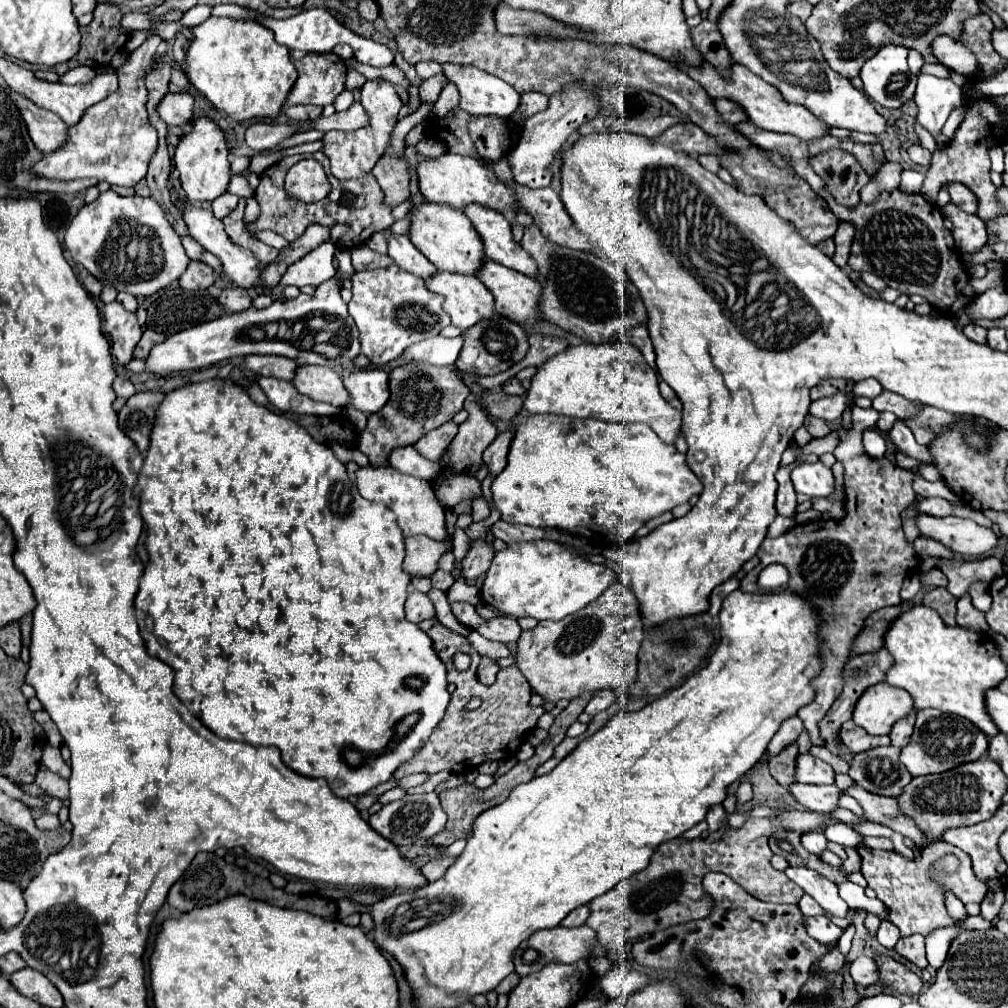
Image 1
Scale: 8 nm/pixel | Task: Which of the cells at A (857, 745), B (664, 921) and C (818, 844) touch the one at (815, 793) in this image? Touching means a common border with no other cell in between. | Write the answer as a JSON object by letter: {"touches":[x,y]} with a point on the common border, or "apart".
{"A":"apart","B":{"touches":[821,812]},"C":"apart"}

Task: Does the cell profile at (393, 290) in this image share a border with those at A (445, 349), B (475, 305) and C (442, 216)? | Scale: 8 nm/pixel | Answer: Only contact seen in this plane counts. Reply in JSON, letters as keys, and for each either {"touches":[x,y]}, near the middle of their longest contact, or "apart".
{"A":{"touches":[419,342]},"B":{"touches":[442,301]},"C":"apart"}

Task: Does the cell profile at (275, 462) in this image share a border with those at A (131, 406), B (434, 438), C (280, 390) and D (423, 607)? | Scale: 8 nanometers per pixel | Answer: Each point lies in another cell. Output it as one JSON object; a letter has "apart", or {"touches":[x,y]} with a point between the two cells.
{"A":{"touches":[153,424]},"B":"apart","C":{"touches":[281,412]},"D":{"touches":[404,609]}}

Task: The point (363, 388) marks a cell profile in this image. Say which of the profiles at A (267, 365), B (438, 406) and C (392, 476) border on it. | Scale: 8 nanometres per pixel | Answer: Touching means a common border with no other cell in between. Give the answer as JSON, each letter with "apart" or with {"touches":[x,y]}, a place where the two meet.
{"A":"apart","B":{"touches":[388,397]},"C":"apart"}

